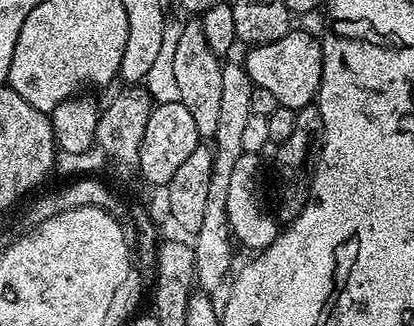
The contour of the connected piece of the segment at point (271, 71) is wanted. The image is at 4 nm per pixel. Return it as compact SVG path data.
M292 31L269 45L257 45L248 48L246 52L245 68L251 76L252 85L260 85L268 89L272 95L277 95L280 105L298 111L308 108L316 100L323 74L323 46L312 34Z

